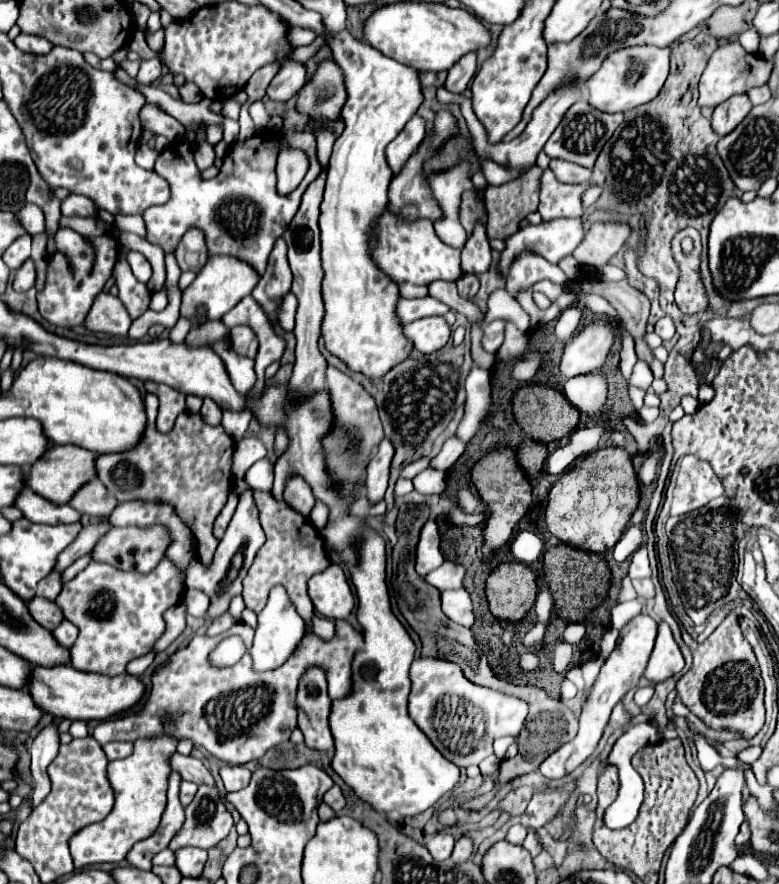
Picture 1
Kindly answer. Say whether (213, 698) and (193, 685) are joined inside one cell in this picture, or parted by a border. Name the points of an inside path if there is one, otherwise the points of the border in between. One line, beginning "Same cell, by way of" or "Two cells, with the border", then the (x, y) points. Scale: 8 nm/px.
Same cell, by way of (214, 697)

